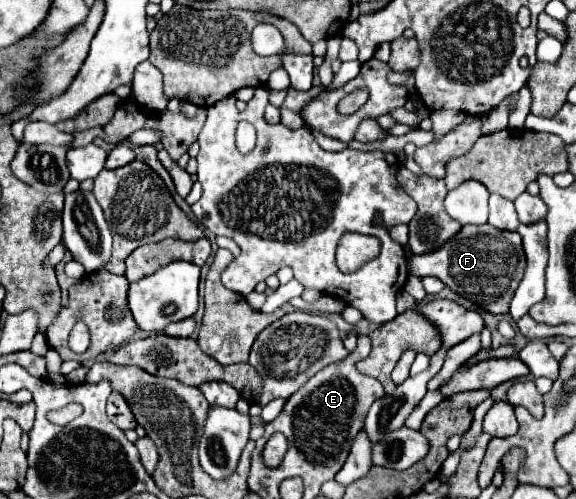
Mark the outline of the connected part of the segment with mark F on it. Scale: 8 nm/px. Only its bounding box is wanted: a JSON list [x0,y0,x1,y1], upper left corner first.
[408,225,526,315]

